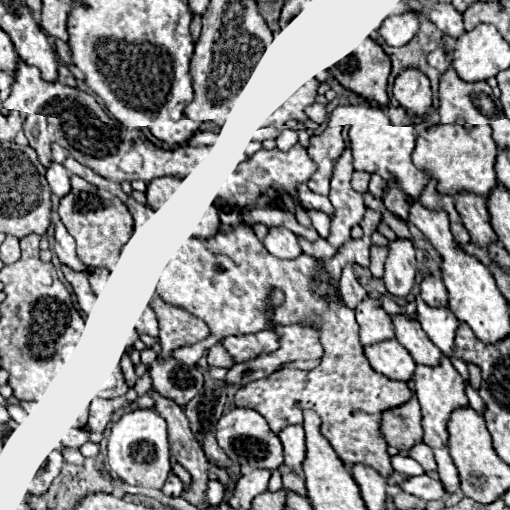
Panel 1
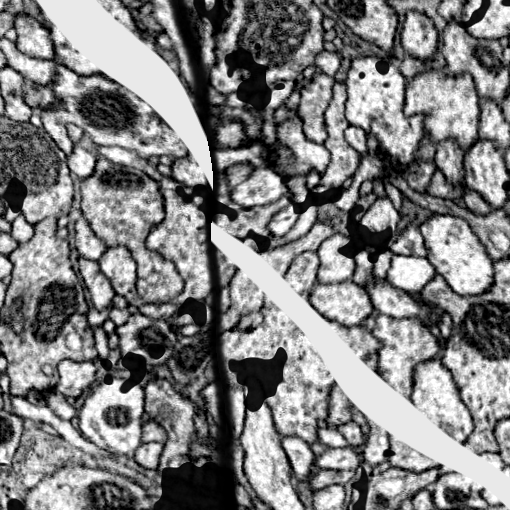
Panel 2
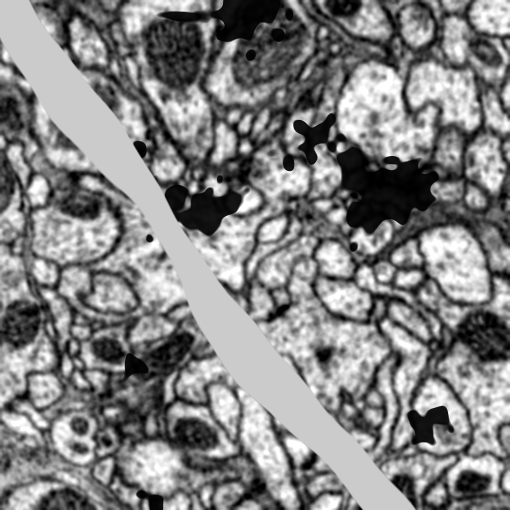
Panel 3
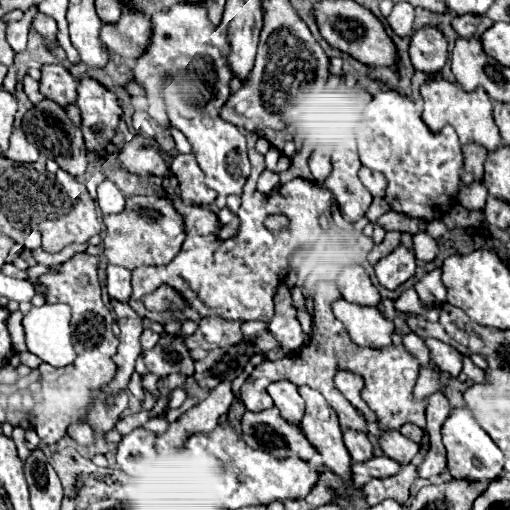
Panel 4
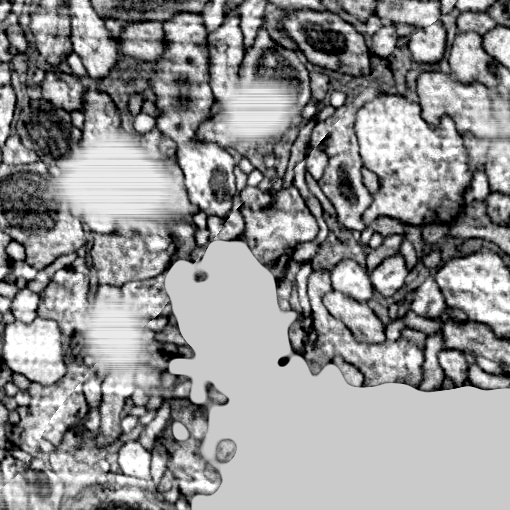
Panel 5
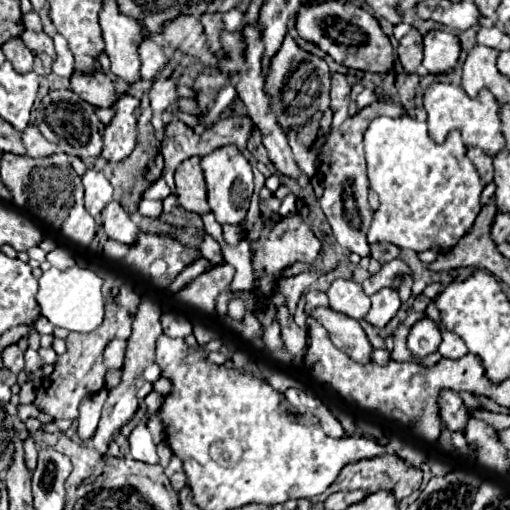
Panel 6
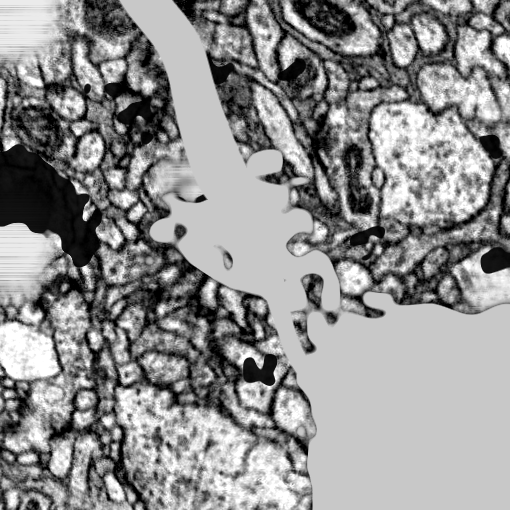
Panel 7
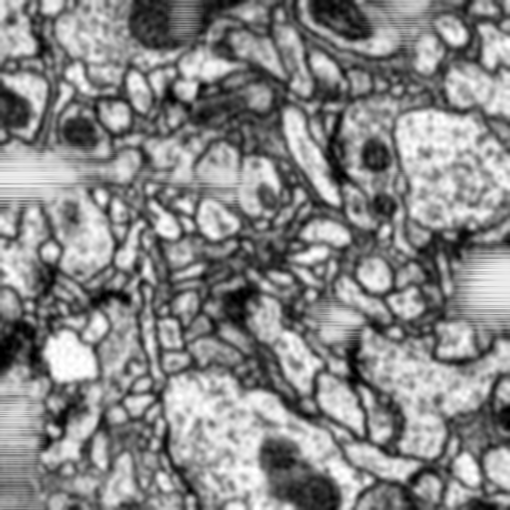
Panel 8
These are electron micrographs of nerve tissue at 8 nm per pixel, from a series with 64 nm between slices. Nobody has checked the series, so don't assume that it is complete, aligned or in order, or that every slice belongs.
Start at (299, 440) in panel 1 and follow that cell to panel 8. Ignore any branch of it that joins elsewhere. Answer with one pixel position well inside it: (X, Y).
(263, 314)

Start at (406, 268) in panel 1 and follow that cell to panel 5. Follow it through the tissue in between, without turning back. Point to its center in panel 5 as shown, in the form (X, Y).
(387, 278)

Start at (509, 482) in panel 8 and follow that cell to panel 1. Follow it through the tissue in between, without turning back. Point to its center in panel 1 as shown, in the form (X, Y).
(485, 477)

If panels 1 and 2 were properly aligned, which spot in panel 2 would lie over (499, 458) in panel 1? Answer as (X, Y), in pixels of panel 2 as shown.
(458, 403)

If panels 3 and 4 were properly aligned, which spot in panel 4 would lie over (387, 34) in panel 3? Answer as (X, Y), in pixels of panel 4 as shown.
(400, 63)

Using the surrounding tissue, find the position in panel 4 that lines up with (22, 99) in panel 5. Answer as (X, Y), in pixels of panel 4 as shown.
(22, 98)

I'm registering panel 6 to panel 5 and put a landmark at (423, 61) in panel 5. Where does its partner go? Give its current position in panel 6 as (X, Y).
(435, 77)

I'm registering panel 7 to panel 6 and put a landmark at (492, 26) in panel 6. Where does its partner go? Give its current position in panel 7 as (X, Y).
(482, 11)

